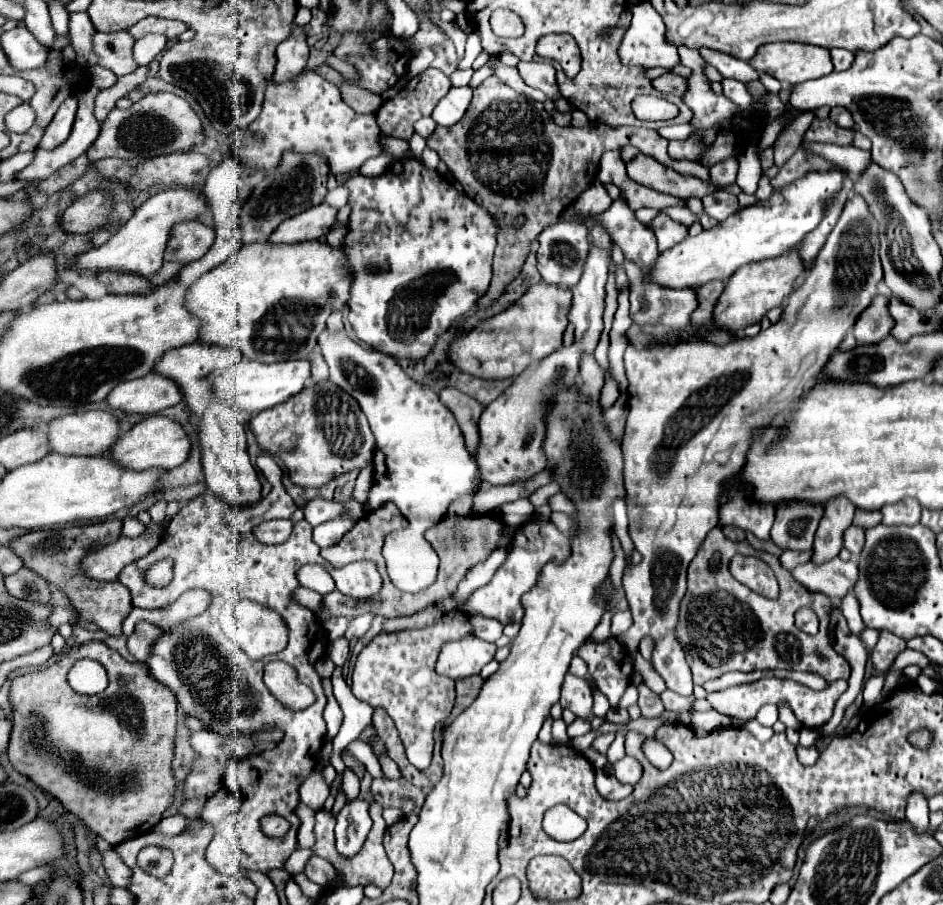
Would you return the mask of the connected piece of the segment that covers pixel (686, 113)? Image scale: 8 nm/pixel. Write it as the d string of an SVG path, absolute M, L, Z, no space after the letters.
M674 96L670 102L674 102L678 108L680 108L680 114L670 122L670 124L682 124L682 122L690 122L692 120L692 110L682 102L682 98L678 98L678 96Z

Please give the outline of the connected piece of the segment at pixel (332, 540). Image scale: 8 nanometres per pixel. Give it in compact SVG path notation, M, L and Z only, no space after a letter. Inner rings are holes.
M342 514L342 516L334 518L334 520L328 520L328 522L314 528L314 542L320 548L338 544L338 540L354 526L354 522L356 522L356 518L350 516L350 514Z

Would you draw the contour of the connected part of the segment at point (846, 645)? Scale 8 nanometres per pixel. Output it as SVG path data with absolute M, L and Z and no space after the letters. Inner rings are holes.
M832 606L830 610L830 626L832 626L832 636L834 636L834 650L838 654L842 654L848 664L852 666L852 676L848 680L848 690L838 698L836 706L834 706L833 715L830 720L825 723L819 731L826 734L834 734L844 718L846 708L854 702L854 698L858 696L858 692L862 690L862 682L864 682L864 666L868 660L868 652L862 644L860 638L854 638L850 634L850 628L846 624L846 618L842 616L838 606Z

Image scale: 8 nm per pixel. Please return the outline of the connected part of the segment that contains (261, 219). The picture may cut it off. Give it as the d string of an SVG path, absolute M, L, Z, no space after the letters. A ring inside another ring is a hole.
M284 152L278 166L258 180L250 202L242 206L240 214L240 228L242 228L242 240L244 244L256 244L264 242L280 222L286 218L292 218L312 206L318 206L324 202L326 196L326 180L330 174L330 166L326 158L318 154L298 154L298 152ZM308 176L308 186L306 186Z

